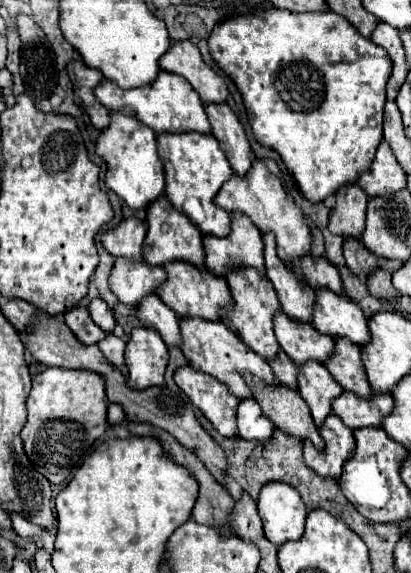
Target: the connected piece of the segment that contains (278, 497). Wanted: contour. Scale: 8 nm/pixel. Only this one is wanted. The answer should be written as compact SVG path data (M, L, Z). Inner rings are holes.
M269 482L259 494L257 510L263 520L265 536L275 546L283 546L291 540L295 542L303 536L307 508L295 488Z

